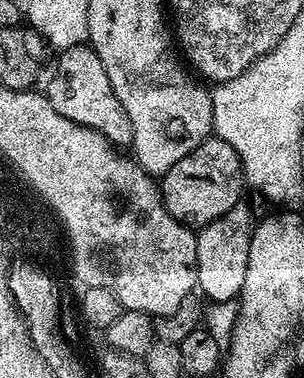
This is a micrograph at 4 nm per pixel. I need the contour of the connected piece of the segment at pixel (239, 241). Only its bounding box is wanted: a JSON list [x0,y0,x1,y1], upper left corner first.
[196,201,254,303]

